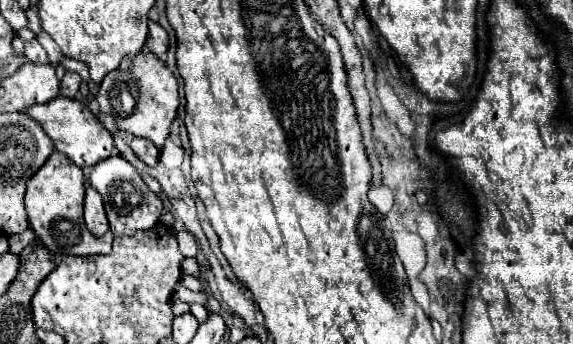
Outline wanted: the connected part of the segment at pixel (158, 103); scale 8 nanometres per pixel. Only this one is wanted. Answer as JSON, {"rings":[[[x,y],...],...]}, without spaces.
{"rings":[[[143,50],[133,60],[123,60],[123,64],[115,72],[109,72],[109,76],[99,86],[97,102],[103,112],[113,114],[121,130],[137,138],[147,138],[157,148],[161,148],[165,144],[165,138],[169,136],[171,122],[177,116],[177,80],[173,72],[155,54]]]}

